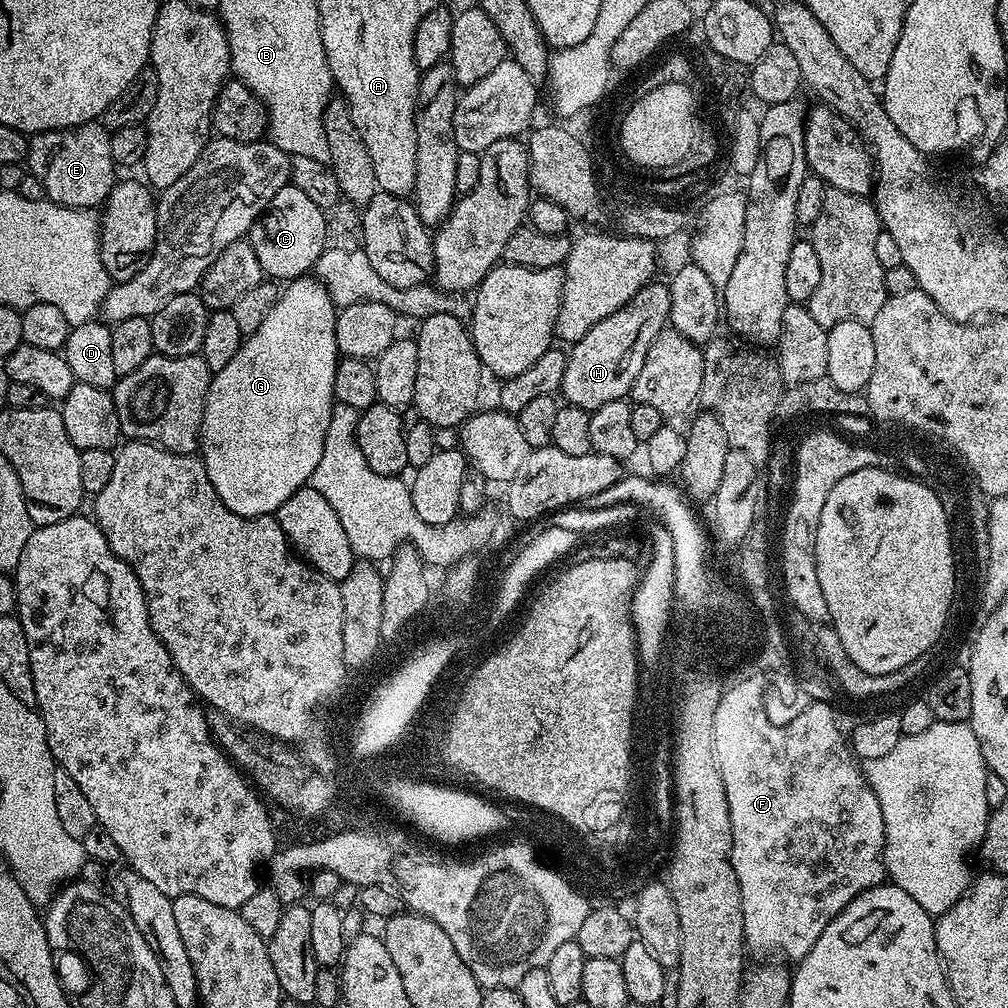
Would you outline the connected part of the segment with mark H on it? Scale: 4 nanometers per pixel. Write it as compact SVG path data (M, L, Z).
M649 282L645 288L638 290L638 294L634 294L626 306L614 310L610 318L602 318L598 326L590 326L581 340L571 345L559 389L567 403L592 413L606 402L623 400L631 393L634 378L638 378L638 370L642 370L642 362L646 362L650 342L654 342L654 338L658 338L668 324L668 286L664 282L656 283Z

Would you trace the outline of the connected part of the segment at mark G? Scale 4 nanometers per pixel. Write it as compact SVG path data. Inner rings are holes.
M311 275L299 276L298 279L283 285L278 302L270 314L258 326L258 330L252 336L245 336L238 354L230 358L229 364L222 366L222 370L214 373L212 381L208 384L208 393L206 394L206 406L204 407L204 417L200 427L200 447L198 455L204 461L206 474L218 490L218 498L234 514L243 516L270 516L275 514L299 488L305 487L311 481L314 474L314 466L322 459L322 450L324 449L324 439L326 438L326 426L330 426L330 414L334 403L334 374L338 363L338 353L336 351L336 313L338 309L333 304L330 294L326 291L323 284Z

